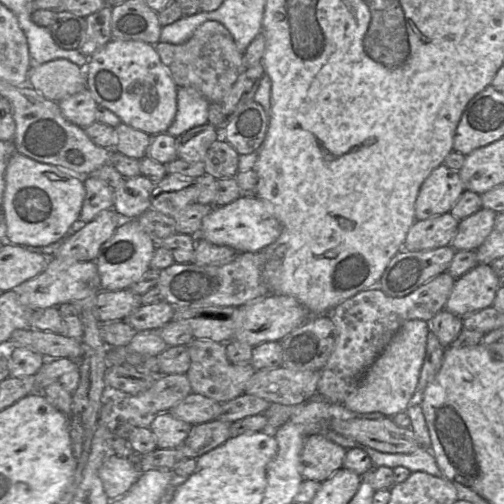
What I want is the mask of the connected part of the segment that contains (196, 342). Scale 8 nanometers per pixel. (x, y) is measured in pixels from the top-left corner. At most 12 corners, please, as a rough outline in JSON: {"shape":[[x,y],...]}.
{"shape":[[193,339],[192,393],[219,403],[244,394],[256,372],[233,364],[225,343]]}

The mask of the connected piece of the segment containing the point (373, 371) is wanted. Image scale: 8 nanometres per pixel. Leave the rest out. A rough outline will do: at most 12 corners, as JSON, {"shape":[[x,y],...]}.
{"shape":[[404,322],[343,405],[389,418],[416,399],[430,324]]}

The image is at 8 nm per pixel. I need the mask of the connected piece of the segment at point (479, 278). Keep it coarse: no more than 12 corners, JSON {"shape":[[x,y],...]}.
{"shape":[[477,264],[455,280],[447,311],[463,317],[493,304],[499,277]]}

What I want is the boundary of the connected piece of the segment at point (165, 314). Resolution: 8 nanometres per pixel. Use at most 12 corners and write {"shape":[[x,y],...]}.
{"shape":[[165,301],[141,305],[121,321],[138,331],[161,329],[175,308]]}

